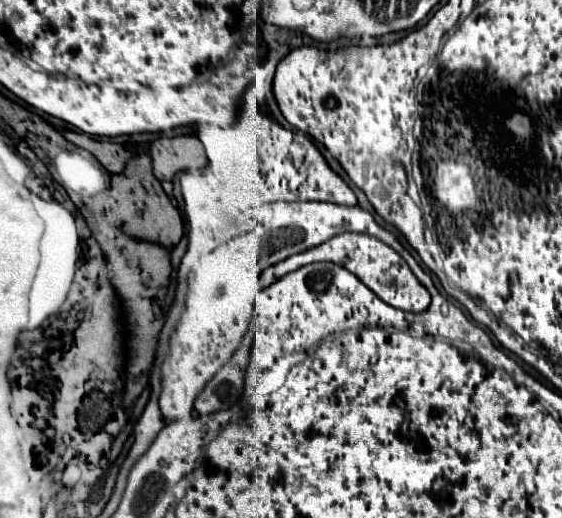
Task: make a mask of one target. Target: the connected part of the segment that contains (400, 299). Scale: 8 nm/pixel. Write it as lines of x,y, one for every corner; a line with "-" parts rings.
342,233
338,237
332,237
330,241
312,247
304,253
292,255
272,267
268,267
262,273
262,285
270,285
272,281
280,279
280,267
300,267
300,265
308,265
314,261
332,261
338,265
344,265
350,273
354,273
368,289
372,289
384,303
402,309
402,311
412,311
412,313
420,313
426,311
430,307
430,293
428,289
416,279
416,275
410,271
408,263
386,243
382,243
380,239
372,237
372,235
364,235
364,233

